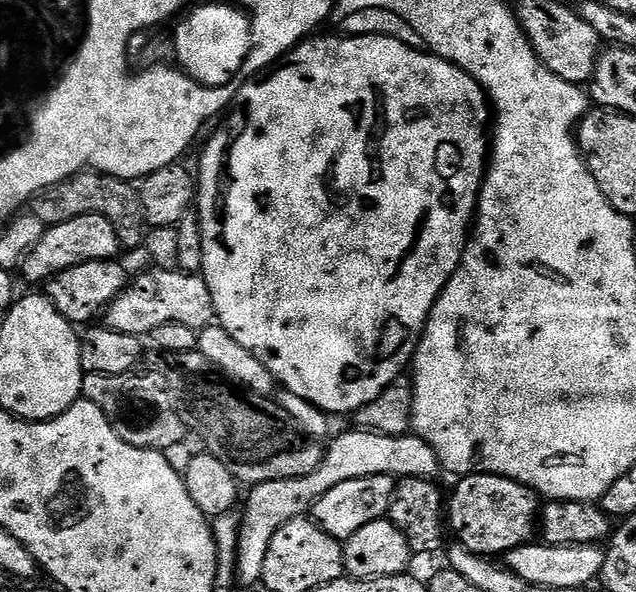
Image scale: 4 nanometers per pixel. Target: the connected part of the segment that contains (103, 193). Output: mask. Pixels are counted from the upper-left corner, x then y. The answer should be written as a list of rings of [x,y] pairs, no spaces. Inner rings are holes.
[[[82,173],[56,183],[54,187],[48,187],[41,194],[33,196],[31,213],[39,217],[39,221],[43,221],[46,227],[63,225],[63,221],[71,221],[74,217],[102,215],[117,226],[117,235],[125,249],[140,248],[147,234],[140,190],[132,182],[116,179],[113,175]]]

